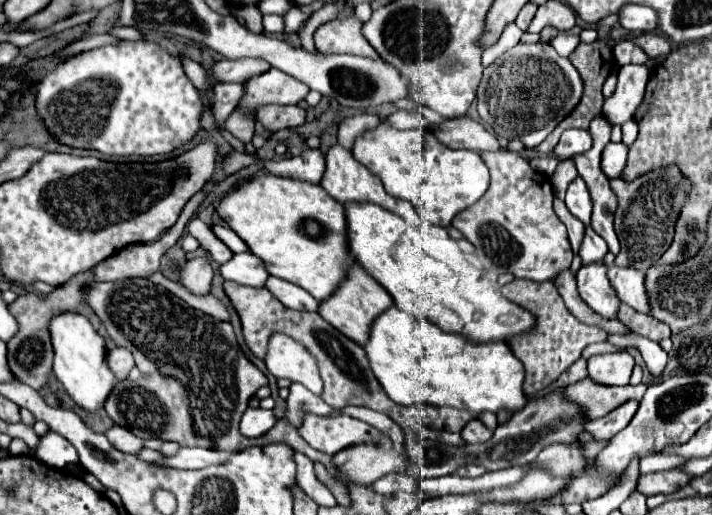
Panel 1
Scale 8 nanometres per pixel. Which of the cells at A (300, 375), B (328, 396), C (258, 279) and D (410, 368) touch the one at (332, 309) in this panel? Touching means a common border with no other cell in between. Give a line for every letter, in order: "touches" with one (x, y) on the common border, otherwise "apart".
A: apart
B: touches (338, 330)
C: apart
D: touches (373, 320)

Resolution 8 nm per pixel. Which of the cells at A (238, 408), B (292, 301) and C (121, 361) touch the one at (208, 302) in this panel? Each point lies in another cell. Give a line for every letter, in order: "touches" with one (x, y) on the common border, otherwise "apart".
A: touches (189, 304)
B: apart
C: apart

